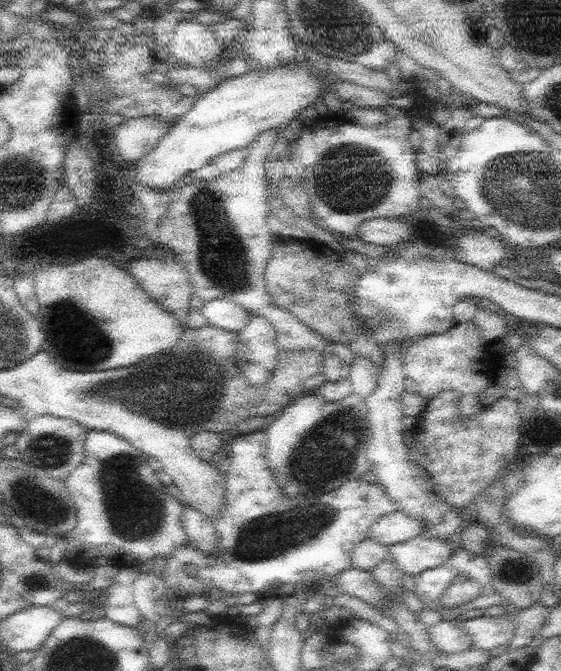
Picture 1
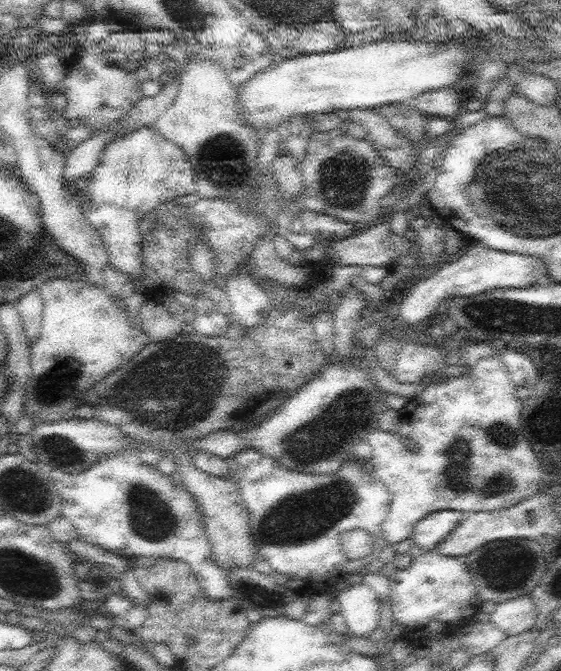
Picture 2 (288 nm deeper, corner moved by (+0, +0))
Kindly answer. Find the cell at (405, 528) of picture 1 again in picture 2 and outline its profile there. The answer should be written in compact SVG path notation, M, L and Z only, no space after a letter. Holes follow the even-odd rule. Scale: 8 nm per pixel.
M439 510L435 514L427 514L413 528L413 546L419 548L419 554L431 552L459 526L459 522L463 522L463 518L465 516L459 510Z

